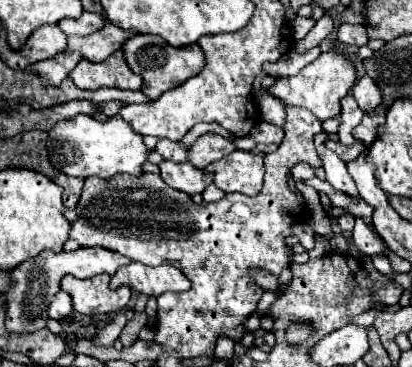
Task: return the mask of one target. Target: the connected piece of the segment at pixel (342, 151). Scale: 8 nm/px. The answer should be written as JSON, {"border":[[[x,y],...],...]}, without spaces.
{"border":[[[328,140],[328,142],[326,142],[326,146],[328,146],[330,150],[334,150],[334,152],[344,160],[344,162],[354,160],[360,152],[364,152],[364,150],[366,150],[366,144],[362,144],[362,142],[354,142],[354,144],[346,146],[346,144],[340,144],[340,142],[332,142],[332,140]]]}

